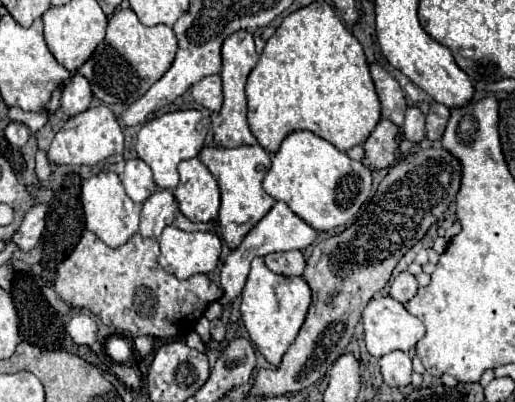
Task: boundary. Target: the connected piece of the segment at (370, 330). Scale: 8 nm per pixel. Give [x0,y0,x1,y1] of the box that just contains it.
[362,295,426,357]

